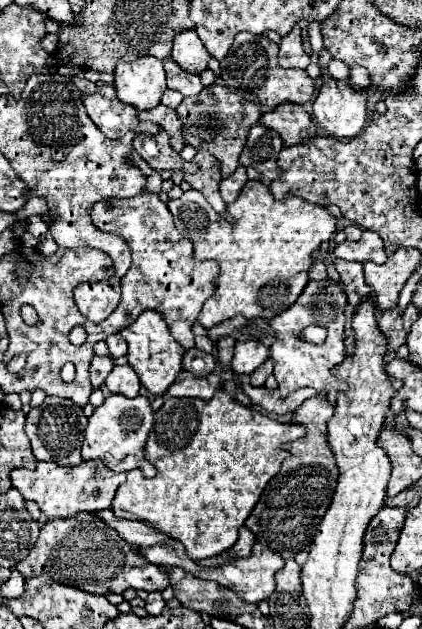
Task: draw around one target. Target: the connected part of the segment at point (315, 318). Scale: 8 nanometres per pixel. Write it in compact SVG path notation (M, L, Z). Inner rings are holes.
M321 280L321 282L309 282L297 302L289 306L285 312L269 320L271 328L277 332L277 340L271 346L271 358L275 362L275 378L279 382L279 392L281 398L287 394L311 386L321 392L331 392L331 390L345 390L345 382L333 376L333 368L339 366L345 360L345 346L343 346L343 326L345 326L345 306L347 306L347 296L341 288L341 284L335 284L333 280ZM309 324L319 324L327 328L325 342L323 344L309 344L299 340L299 334L305 326Z

